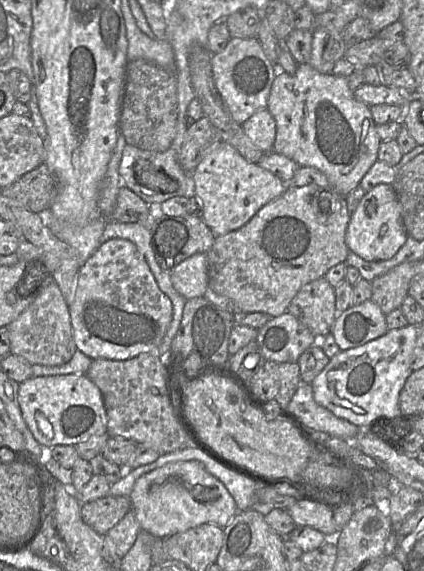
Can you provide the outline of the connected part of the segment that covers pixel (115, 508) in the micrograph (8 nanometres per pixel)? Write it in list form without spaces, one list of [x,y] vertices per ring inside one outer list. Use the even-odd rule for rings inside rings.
[[[107,495],[81,504],[82,518],[97,533],[105,535],[131,509],[128,496]]]

